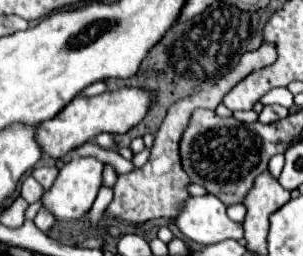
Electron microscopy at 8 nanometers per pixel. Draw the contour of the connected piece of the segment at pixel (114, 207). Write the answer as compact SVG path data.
M271 42L261 44L257 50L245 52L241 56L239 64L229 74L225 74L219 82L215 82L211 88L199 90L193 96L175 102L169 108L165 120L163 120L163 124L157 132L157 138L155 138L155 144L153 144L153 150L151 150L151 156L149 156L147 164L143 168L139 168L137 172L133 170L129 174L119 176L119 180L115 184L115 198L109 204L109 208L105 210L105 220L111 222L113 218L121 218L125 224L137 224L137 222L147 222L147 220L155 220L155 218L175 218L181 212L183 204L191 198L191 194L187 192L187 186L191 184L191 180L189 180L187 172L181 166L181 156L179 156L179 142L181 142L181 136L183 136L183 132L185 132L185 128L191 120L191 114L197 108L215 110L217 104L223 100L223 96L235 84L239 84L251 72L271 66L275 60L277 60L277 46L271 44Z

